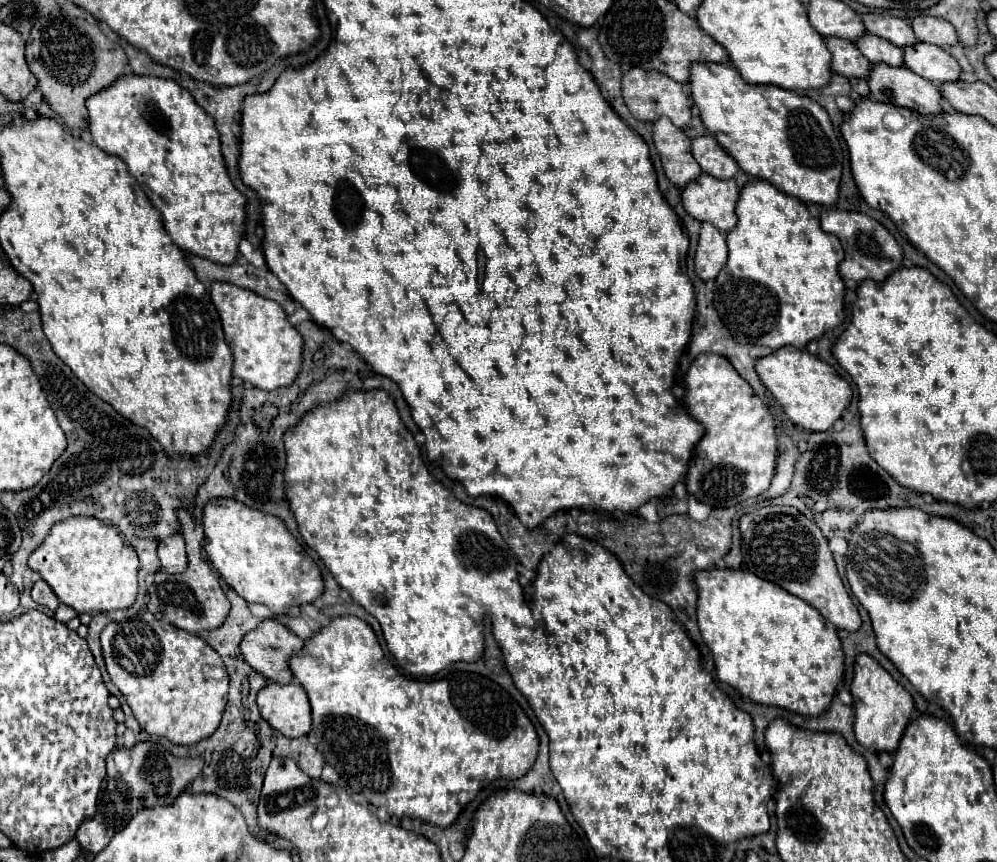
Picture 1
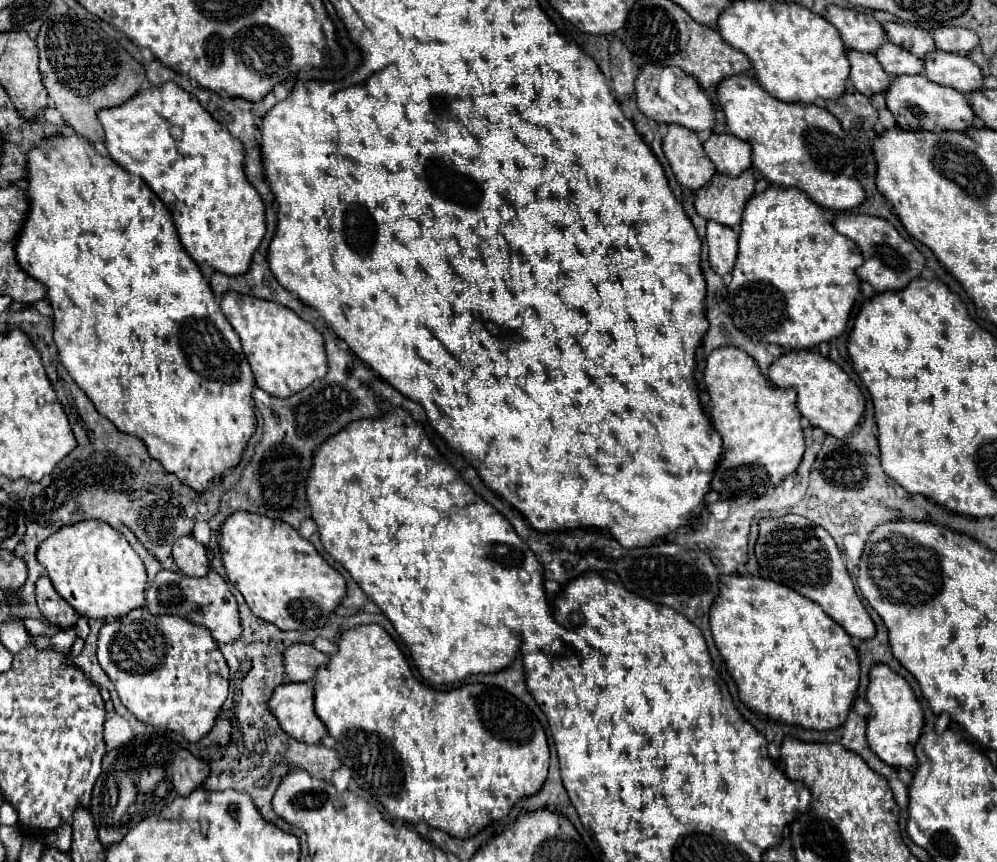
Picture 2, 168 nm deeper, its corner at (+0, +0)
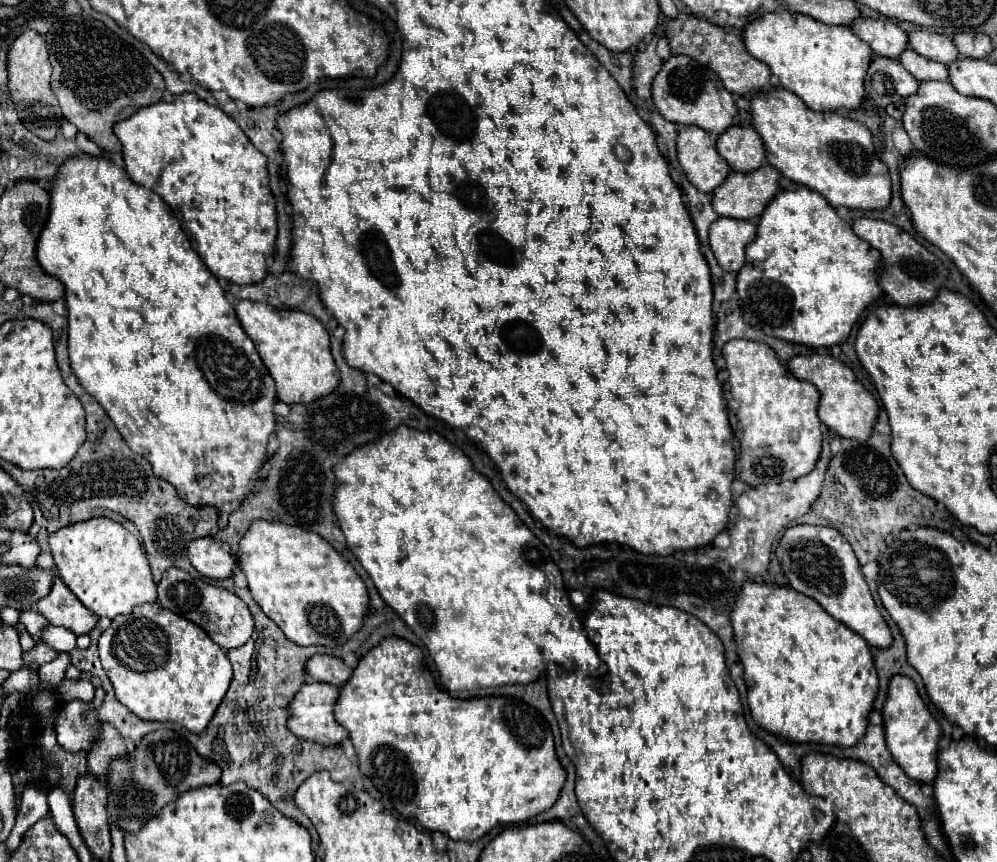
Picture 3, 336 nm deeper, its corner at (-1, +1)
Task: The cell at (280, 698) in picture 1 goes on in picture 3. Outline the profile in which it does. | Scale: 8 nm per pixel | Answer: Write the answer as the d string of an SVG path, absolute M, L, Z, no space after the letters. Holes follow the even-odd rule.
M306 682L296 696L292 698L292 704L288 704L288 728L292 730L294 736L302 738L302 740L310 740L316 744L324 744L324 746L336 746L340 744L342 738L348 736L348 730L344 730L340 724L336 724L334 720L334 700L338 696L338 688L332 684L324 684L324 682Z

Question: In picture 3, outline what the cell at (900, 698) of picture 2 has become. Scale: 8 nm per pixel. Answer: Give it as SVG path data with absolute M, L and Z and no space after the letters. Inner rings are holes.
M892 676L888 682L888 694L884 700L884 738L886 746L896 760L896 764L916 782L932 782L936 776L936 752L938 752L938 738L940 726L932 718L930 710L922 702L916 684L912 696L912 680L908 676Z

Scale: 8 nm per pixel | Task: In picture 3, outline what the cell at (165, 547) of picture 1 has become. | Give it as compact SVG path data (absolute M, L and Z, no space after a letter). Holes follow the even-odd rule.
M200 538L188 544L188 558L192 566L206 578L228 578L236 566L228 544L218 538Z

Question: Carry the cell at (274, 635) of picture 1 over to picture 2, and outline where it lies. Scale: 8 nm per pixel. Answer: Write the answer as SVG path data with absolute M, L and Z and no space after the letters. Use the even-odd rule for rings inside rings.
M291 645L285 653L287 681L313 681L319 667L327 665L327 655L317 651L313 645Z

